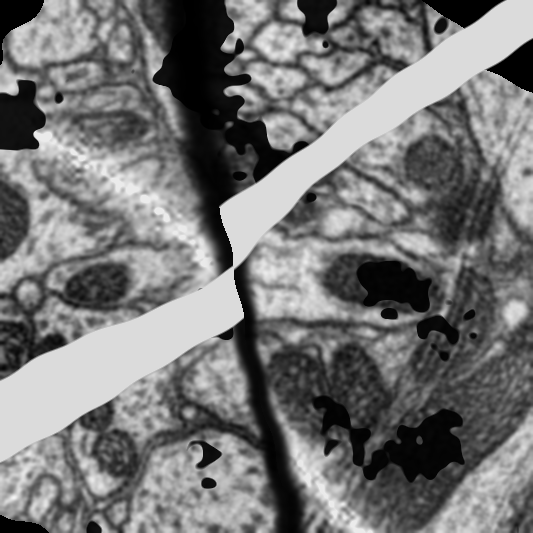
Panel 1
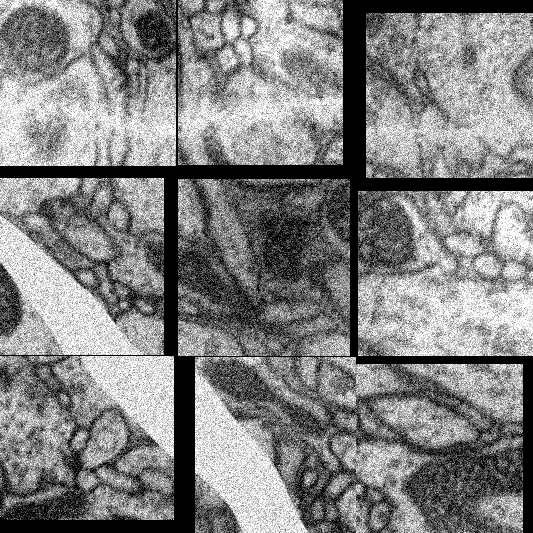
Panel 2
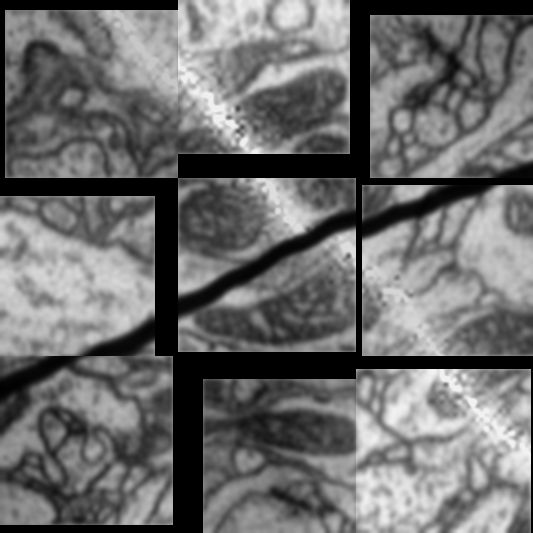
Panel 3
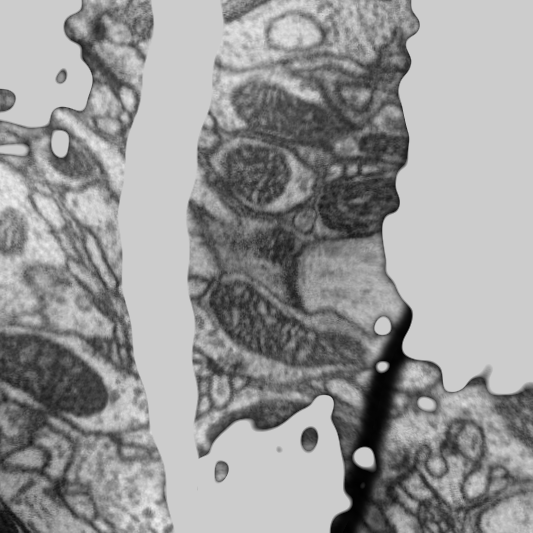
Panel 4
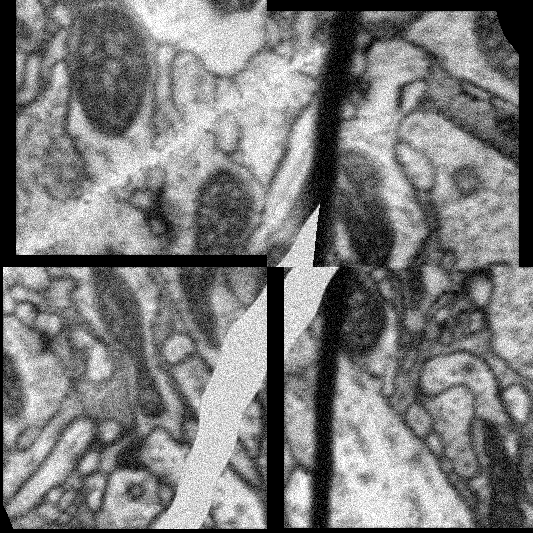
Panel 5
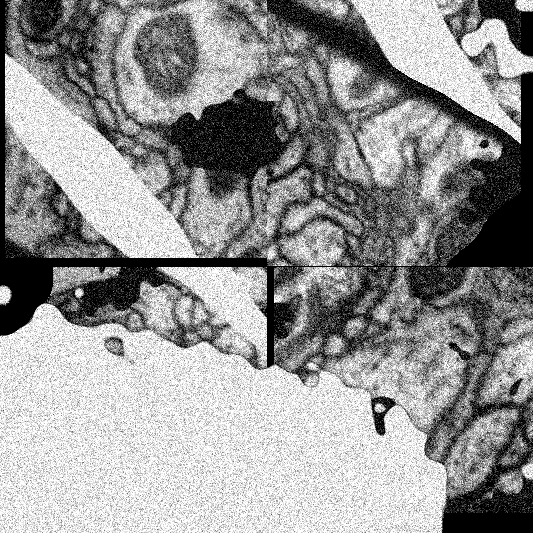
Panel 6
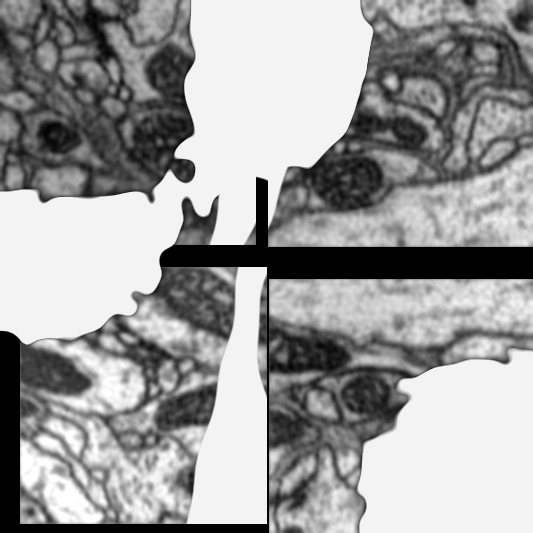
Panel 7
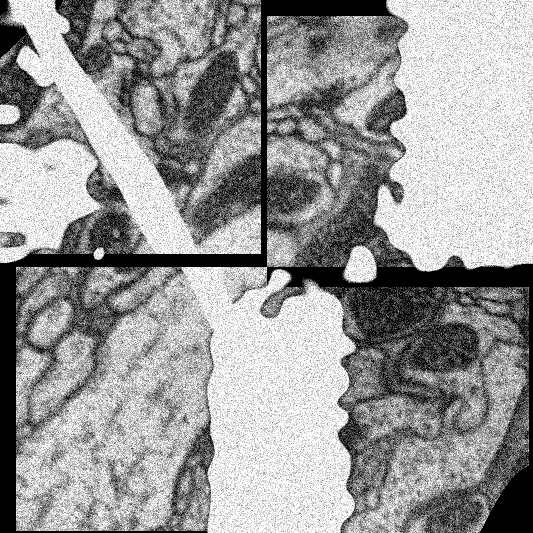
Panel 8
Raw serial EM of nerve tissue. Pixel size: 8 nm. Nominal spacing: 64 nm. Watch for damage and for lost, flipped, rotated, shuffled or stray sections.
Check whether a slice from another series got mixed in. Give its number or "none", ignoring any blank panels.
1

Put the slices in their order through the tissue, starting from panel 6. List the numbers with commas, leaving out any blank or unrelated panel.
6, 2, 5, 3, 4, 7, 8

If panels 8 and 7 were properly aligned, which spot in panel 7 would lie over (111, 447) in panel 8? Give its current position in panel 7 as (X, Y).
(526, 239)

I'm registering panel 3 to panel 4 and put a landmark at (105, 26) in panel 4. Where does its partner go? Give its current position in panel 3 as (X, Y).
(422, 49)

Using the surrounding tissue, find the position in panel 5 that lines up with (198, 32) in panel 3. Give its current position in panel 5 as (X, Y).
(476, 266)

